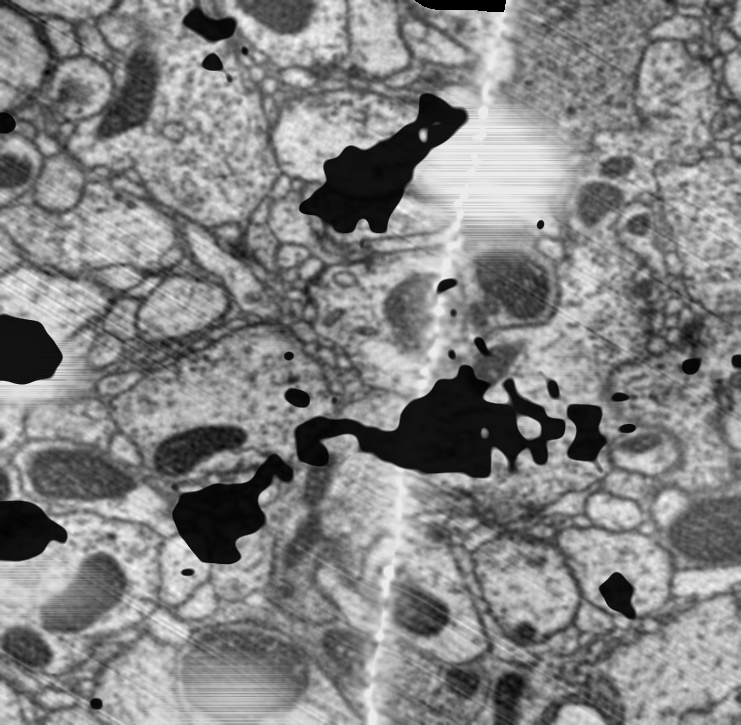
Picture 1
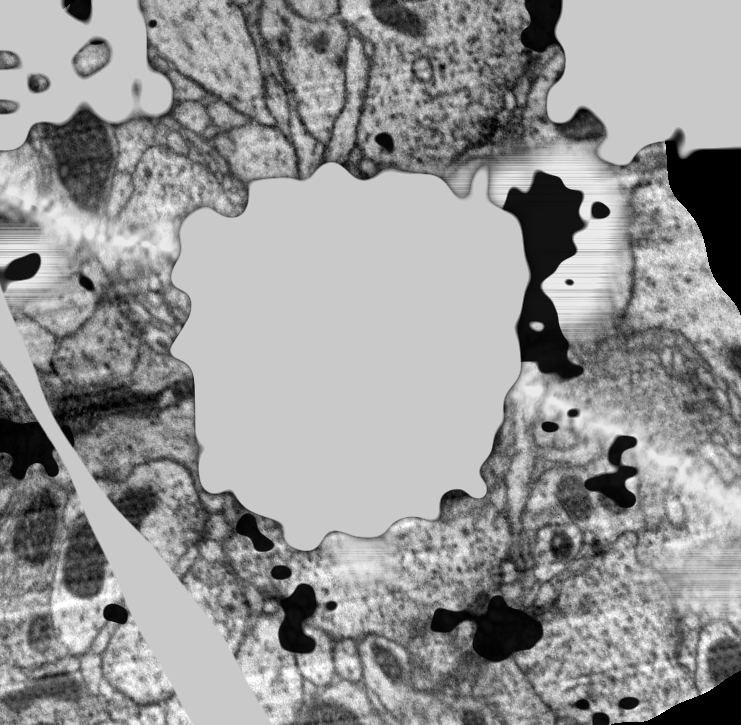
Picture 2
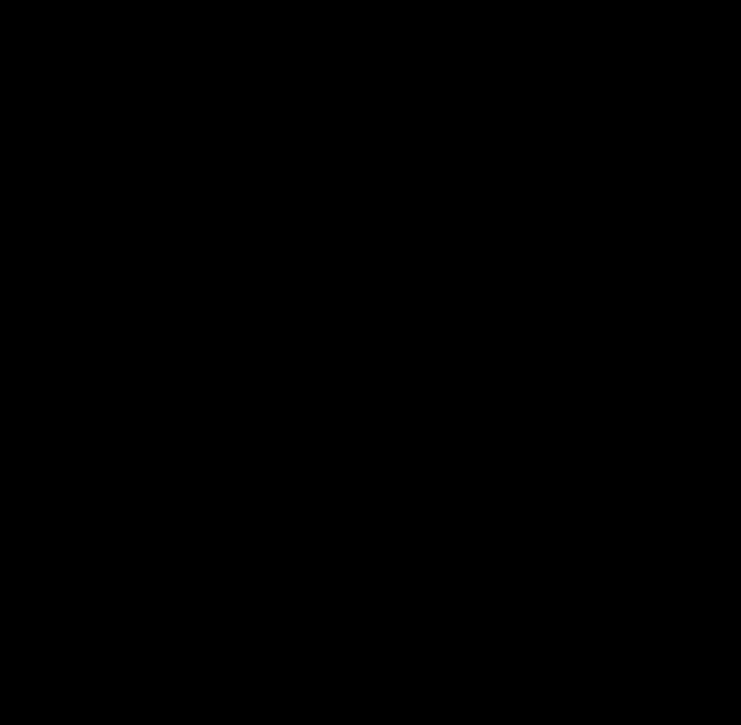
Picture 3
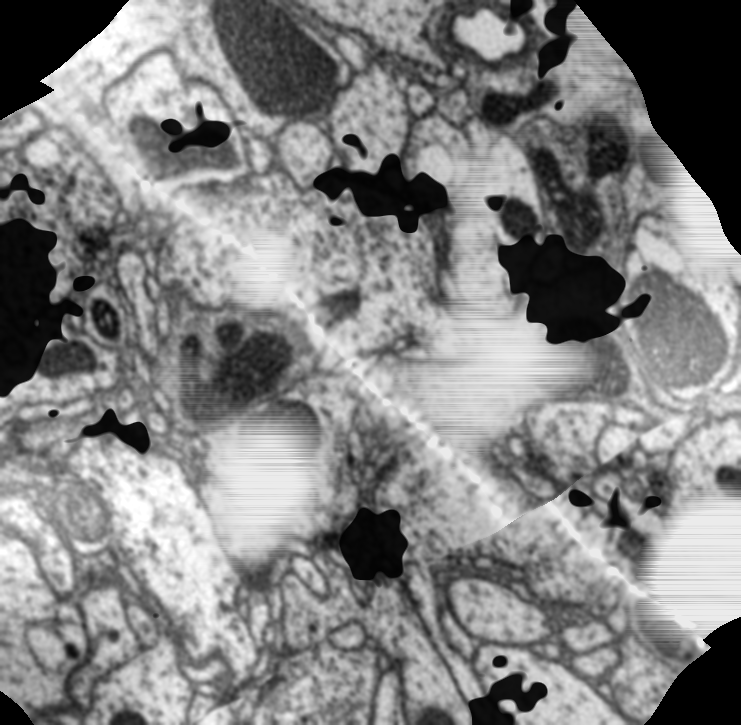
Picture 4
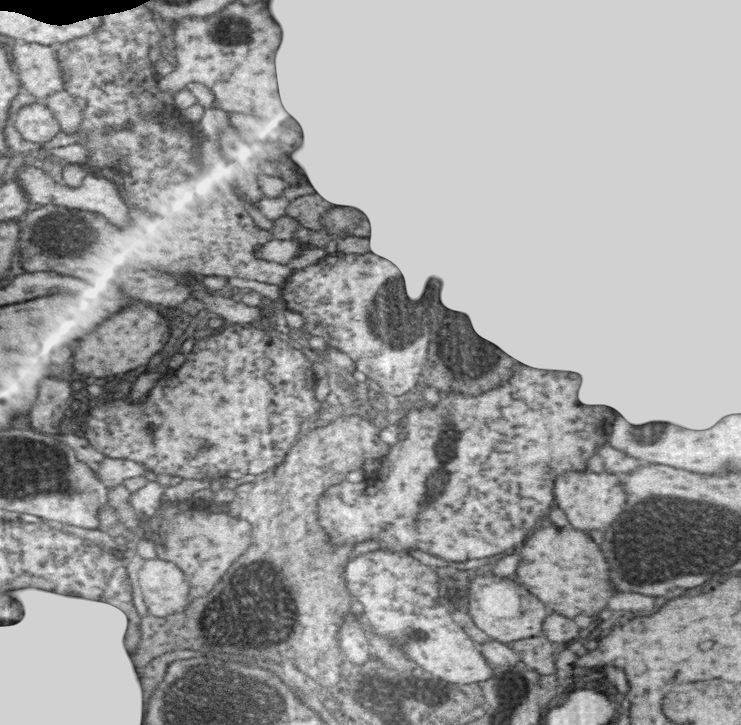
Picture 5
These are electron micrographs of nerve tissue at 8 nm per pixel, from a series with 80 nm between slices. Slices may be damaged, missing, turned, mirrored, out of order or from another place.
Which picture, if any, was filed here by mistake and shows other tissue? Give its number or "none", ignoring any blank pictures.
none

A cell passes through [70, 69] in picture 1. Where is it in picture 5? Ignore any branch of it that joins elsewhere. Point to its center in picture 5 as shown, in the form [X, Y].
[36, 123]

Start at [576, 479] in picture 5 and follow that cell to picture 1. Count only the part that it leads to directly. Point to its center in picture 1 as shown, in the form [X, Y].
[611, 513]

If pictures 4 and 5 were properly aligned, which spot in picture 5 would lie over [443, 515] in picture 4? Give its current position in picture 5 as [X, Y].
[235, 394]

